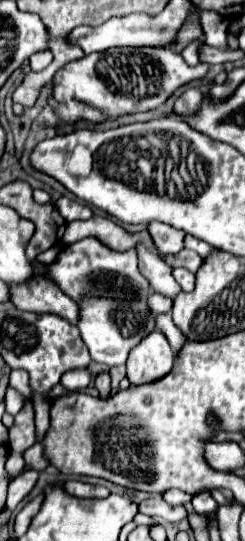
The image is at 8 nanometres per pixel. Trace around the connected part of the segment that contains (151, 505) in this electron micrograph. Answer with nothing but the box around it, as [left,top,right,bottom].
[138,496,187,522]

